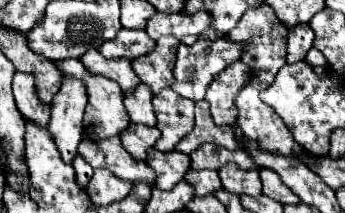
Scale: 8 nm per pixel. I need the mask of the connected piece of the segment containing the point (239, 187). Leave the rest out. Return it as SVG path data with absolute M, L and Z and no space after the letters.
M226 164L222 166L222 170L218 170L218 176L228 192L250 196L262 194L262 182L258 170L238 170L238 166L234 164Z

